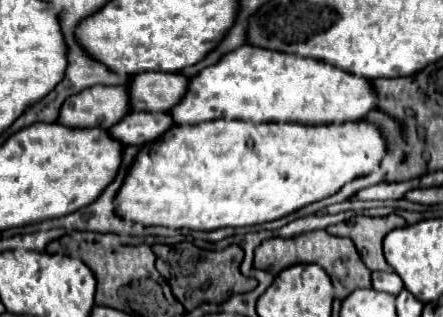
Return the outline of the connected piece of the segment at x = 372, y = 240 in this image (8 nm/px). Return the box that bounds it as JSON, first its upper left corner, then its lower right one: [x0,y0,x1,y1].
[327,214,407,272]

